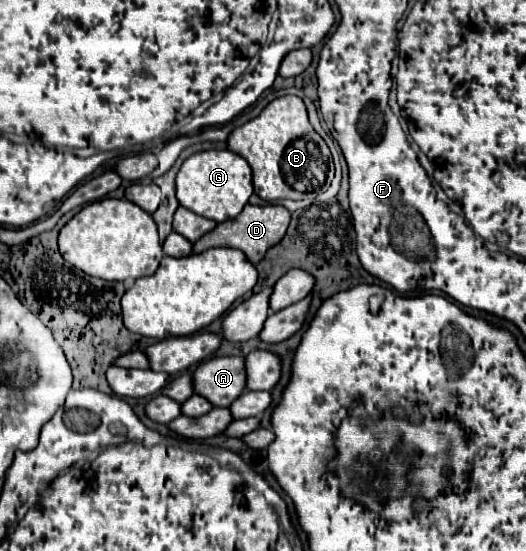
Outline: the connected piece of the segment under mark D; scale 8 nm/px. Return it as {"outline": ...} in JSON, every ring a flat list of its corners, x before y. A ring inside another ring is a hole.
{"outline":[[247,203,245,209,235,219,219,223,211,233,207,233,199,241,195,241,193,253,201,253,201,251,207,251,211,247,235,247,235,249,241,249,253,265,257,265,265,257,265,253,283,239,287,227,289,227,289,221,291,221,291,213,283,205,259,207,259,205]]}

